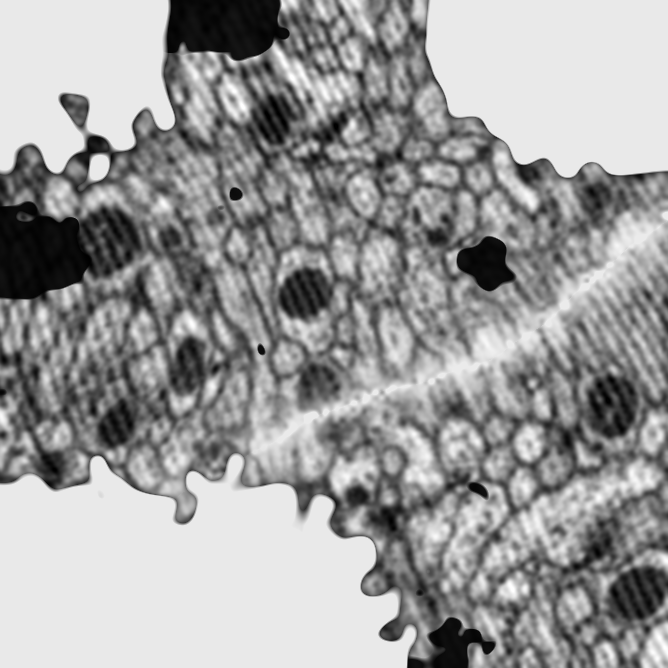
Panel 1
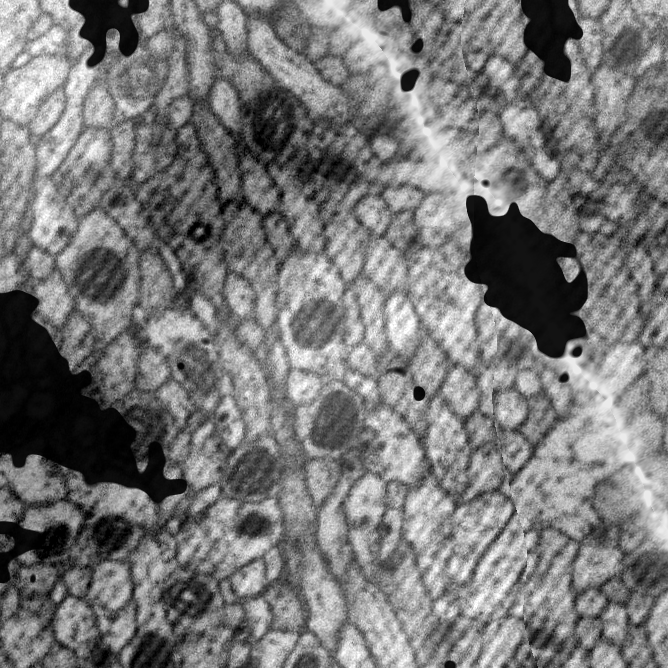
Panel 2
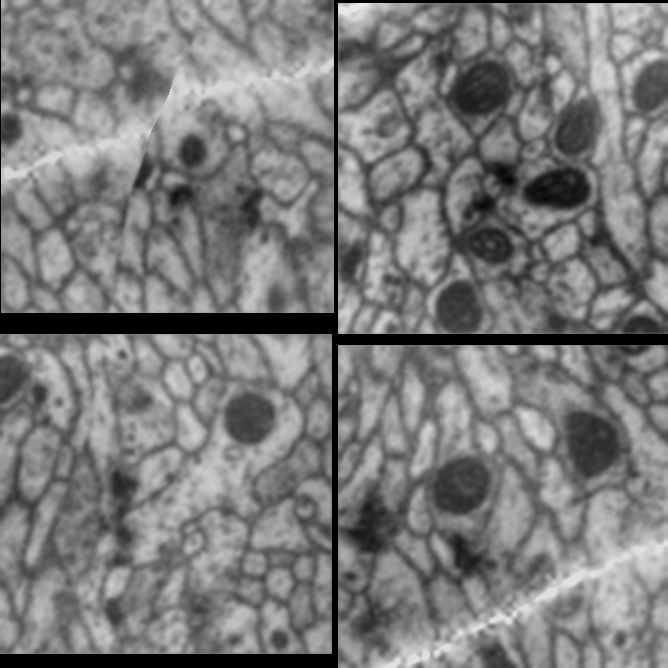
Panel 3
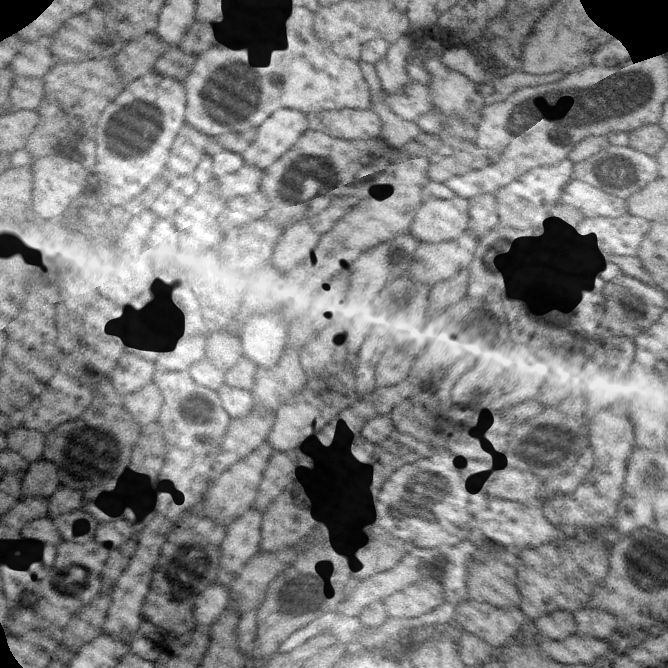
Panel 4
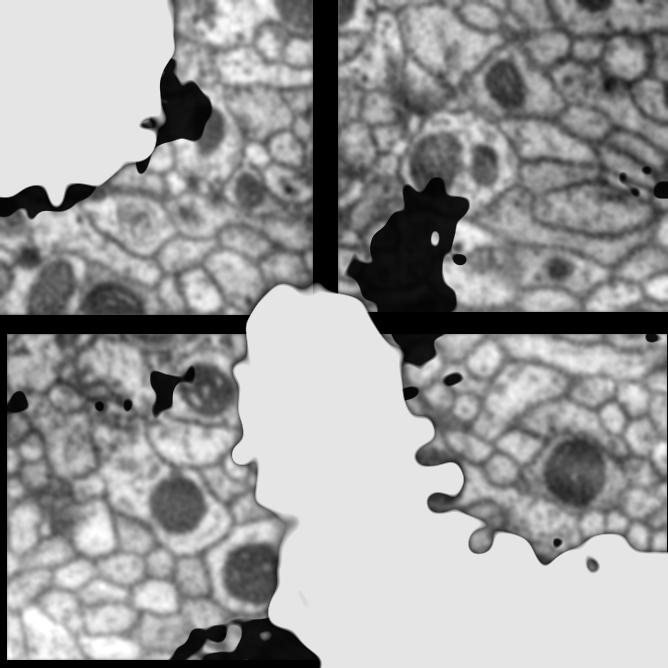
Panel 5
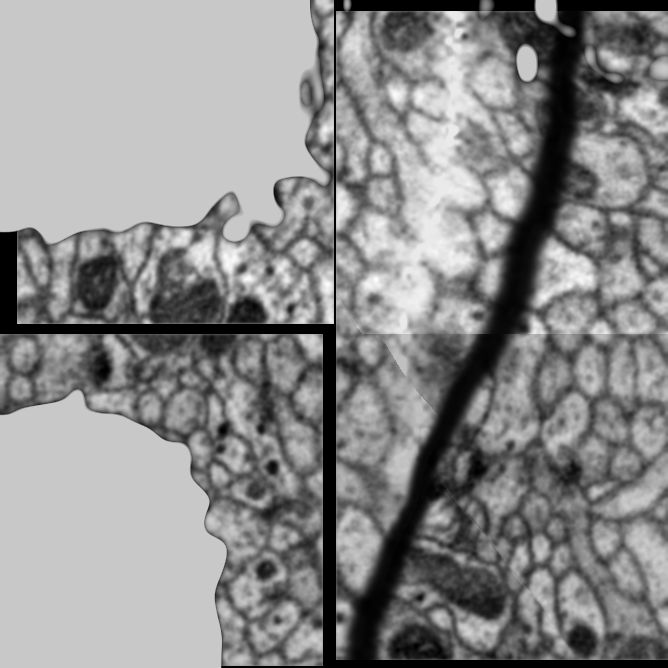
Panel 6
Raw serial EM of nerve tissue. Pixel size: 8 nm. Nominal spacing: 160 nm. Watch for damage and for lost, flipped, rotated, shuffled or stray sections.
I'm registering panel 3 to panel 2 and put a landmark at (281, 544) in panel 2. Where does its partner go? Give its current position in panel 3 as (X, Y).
(596, 210)

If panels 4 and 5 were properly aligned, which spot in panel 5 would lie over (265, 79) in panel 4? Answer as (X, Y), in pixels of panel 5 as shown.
(142, 484)

